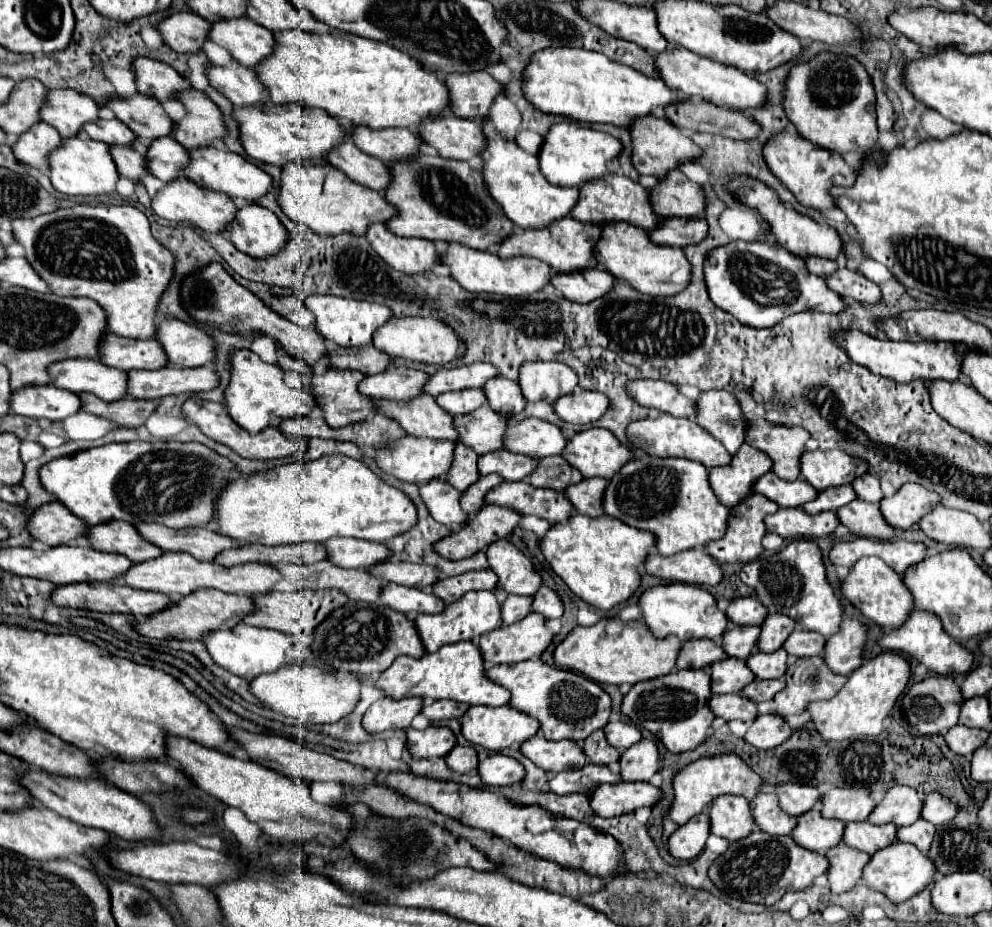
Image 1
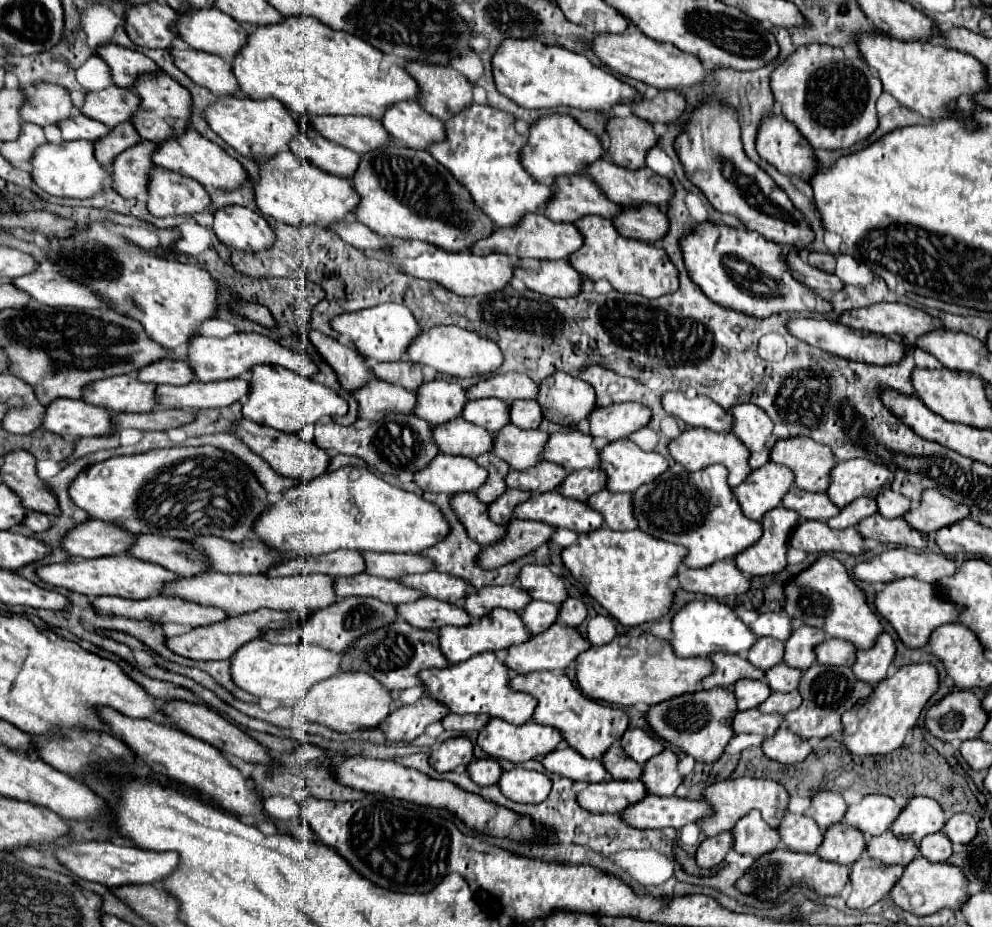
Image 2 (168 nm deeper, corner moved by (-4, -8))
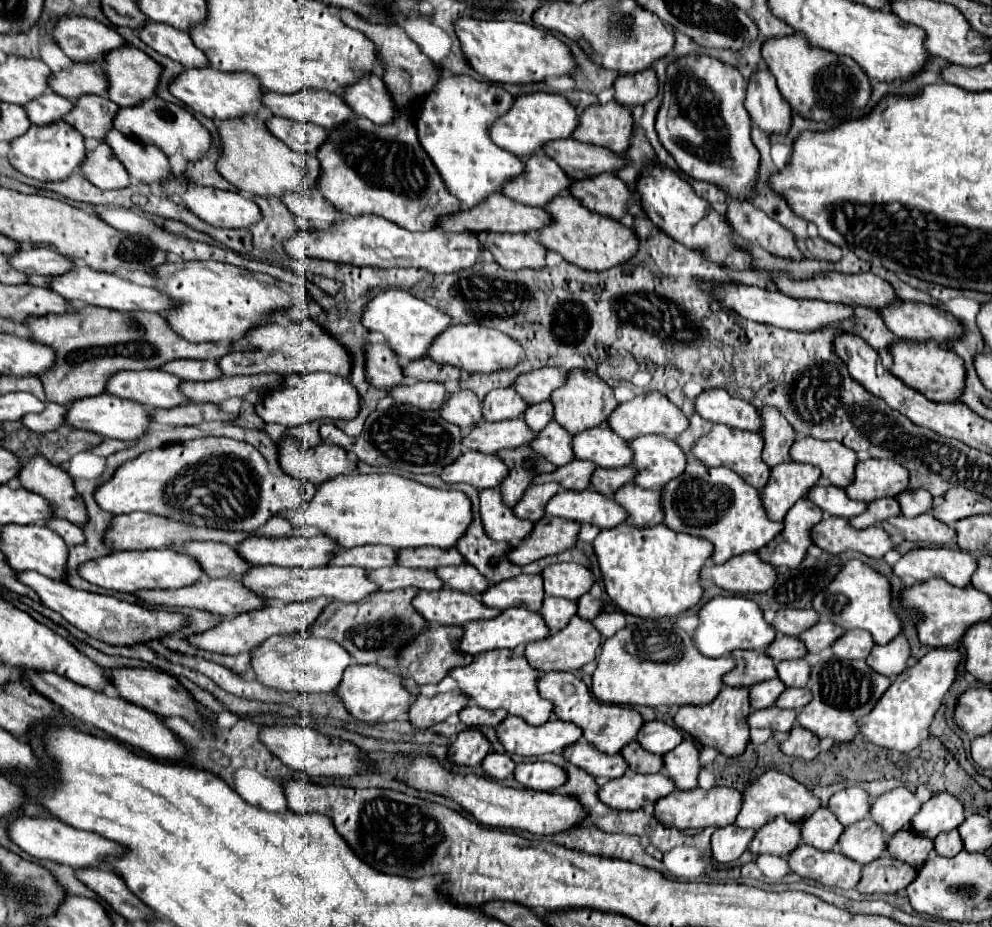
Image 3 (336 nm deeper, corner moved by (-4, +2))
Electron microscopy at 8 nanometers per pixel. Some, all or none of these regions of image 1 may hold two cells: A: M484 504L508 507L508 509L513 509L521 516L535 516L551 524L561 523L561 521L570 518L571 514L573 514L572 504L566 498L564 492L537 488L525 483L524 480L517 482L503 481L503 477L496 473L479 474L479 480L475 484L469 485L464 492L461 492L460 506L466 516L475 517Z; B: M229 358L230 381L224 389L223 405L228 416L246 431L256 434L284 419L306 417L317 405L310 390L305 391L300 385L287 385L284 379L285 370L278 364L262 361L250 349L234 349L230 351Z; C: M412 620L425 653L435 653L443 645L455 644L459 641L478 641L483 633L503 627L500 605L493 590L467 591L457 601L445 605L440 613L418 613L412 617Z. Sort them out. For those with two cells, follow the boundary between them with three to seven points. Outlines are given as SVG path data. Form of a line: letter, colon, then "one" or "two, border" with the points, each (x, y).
A: two, border (503, 482), (499, 482), (483, 497), (485, 503)
B: one
C: one

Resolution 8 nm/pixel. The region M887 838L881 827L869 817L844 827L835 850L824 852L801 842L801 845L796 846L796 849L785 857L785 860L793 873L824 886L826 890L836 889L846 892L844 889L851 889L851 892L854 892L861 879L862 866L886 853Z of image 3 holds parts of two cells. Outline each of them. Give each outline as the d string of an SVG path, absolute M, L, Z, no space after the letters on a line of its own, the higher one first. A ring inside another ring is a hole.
M869 817L844 827L836 849L842 855L864 865L886 853L887 838L881 827Z
M801 842L785 860L793 873L824 886L826 890L846 892L844 889L851 889L854 892L861 879L863 865L837 849L824 852Z

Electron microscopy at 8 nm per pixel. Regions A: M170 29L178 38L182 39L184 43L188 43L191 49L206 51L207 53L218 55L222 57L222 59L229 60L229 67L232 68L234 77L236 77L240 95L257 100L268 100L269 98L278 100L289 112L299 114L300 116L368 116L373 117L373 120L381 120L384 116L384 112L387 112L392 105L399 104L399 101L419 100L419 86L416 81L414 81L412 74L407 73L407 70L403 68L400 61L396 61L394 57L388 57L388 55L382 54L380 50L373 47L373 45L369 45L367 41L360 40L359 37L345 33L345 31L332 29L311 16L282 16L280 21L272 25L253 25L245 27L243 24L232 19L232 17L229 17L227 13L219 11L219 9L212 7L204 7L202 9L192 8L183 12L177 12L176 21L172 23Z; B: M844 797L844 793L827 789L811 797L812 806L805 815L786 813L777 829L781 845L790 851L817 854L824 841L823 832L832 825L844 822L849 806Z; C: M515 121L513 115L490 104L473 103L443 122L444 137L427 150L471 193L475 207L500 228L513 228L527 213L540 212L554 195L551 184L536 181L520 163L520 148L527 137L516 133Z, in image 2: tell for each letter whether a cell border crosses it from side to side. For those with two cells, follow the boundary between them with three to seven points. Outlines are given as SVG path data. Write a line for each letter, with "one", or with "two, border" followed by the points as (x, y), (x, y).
A: two, border (246, 27), (245, 40), (232, 56), (231, 61)
B: two, border (805, 815), (809, 816), (823, 831)
C: one

